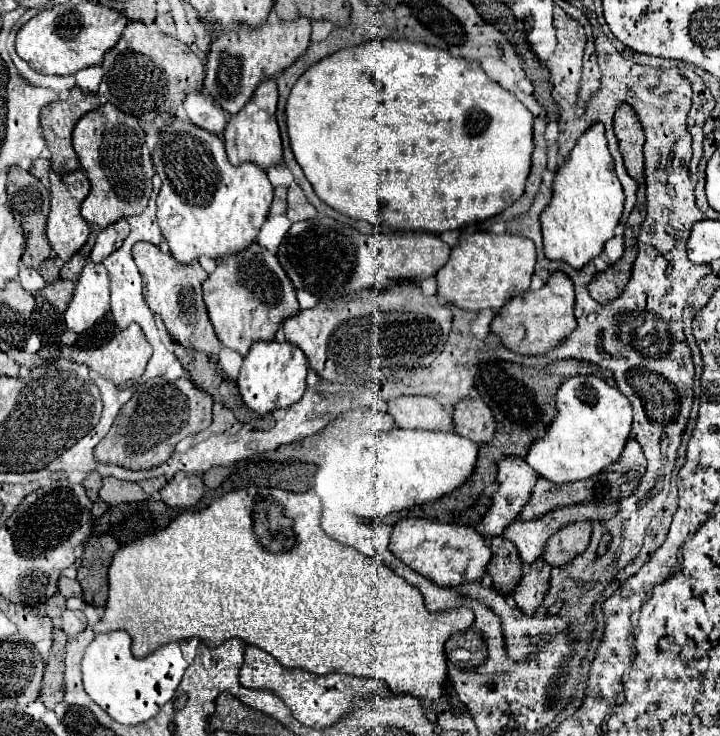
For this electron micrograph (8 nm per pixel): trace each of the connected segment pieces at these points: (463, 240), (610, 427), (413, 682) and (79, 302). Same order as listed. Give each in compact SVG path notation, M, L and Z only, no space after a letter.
M460 233L458 247L452 249L448 263L436 273L438 297L464 311L492 309L498 313L512 297L528 291L536 265L534 243L520 235Z
M596 375L570 377L558 387L556 409L556 419L526 457L540 477L556 485L574 483L594 477L618 461L632 431L632 405L614 385Z
M246 487L232 491L216 501L212 501L202 511L184 511L180 513L166 529L142 537L130 545L120 547L114 557L108 571L110 591L108 591L108 603L104 619L100 619L92 629L94 633L110 633L110 631L126 631L132 637L132 653L134 657L148 657L154 653L154 649L166 645L166 643L180 643L188 639L200 639L210 649L218 647L222 641L228 639L242 639L248 645L260 647L262 651L276 657L276 661L286 669L304 669L314 675L328 675L328 673L346 673L356 677L372 677L382 679L390 685L394 693L412 695L422 701L424 711L428 713L428 719L436 719L434 711L430 709L434 703L438 703L446 695L446 657L444 657L444 643L452 633L464 633L474 623L474 613L470 609L454 609L448 613L430 613L424 607L422 595L416 587L408 585L402 577L398 577L390 567L382 565L382 571L358 571L358 561L354 561L354 553L350 553L350 547L330 539L320 529L320 499L314 491L306 493L290 493L282 489L262 489L262 487Z
M88 261L80 279L78 279L78 283L76 283L72 303L66 309L66 325L74 333L82 333L82 331L90 329L98 319L102 319L108 309L110 309L110 277L108 277L108 271L102 263Z

